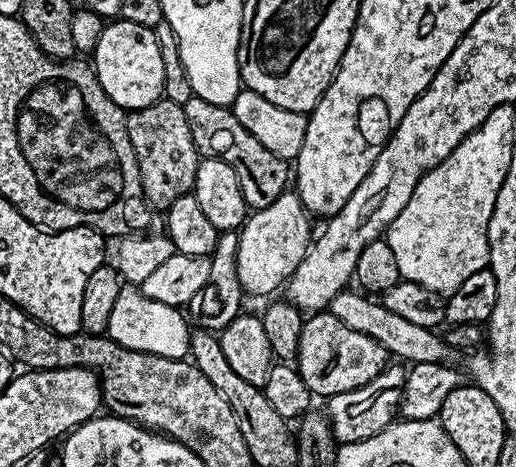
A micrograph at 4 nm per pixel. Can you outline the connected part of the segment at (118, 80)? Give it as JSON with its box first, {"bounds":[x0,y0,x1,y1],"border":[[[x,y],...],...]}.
{"bounds":[90,20,164,112],"border":[[[123,20],[107,23],[98,36],[96,49],[90,55],[91,65],[96,72],[102,92],[114,100],[125,112],[150,108],[150,104],[164,97],[164,80],[162,69],[162,48],[158,48],[155,29],[142,24],[130,24]]]}

